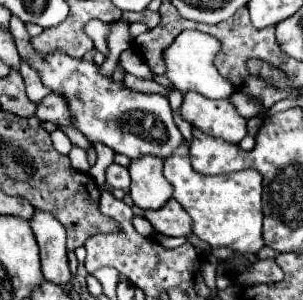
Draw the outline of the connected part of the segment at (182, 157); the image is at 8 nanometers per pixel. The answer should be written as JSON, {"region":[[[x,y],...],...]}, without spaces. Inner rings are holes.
{"region":[[[183,143],[165,161],[165,179],[173,185],[173,199],[177,199],[183,209],[193,219],[193,233],[205,241],[211,249],[229,247],[243,255],[259,253],[265,247],[261,237],[261,175],[253,169],[229,173],[229,175],[199,175],[189,163],[189,149]]]}

